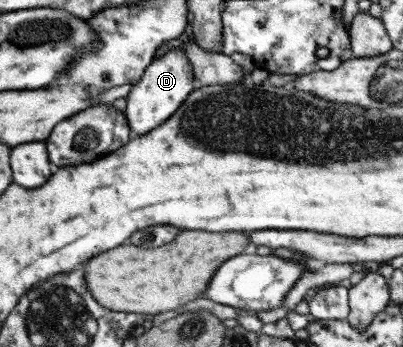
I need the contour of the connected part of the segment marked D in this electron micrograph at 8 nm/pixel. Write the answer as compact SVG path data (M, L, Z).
M172 48L165 55L153 58L137 84L131 87L126 96L124 110L131 137L147 134L162 125L185 102L185 99L197 88L194 70L190 58L182 48Z

